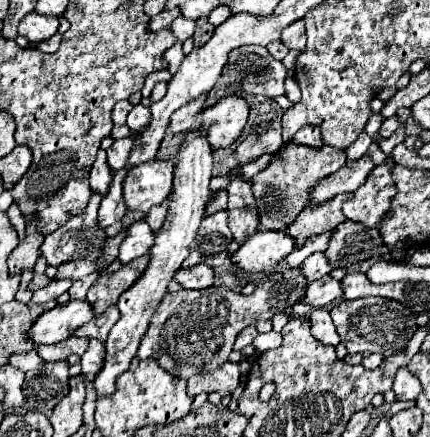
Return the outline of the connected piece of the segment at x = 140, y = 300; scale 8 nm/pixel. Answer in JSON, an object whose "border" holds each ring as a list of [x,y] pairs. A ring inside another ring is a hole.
{"border":[[[189,132],[185,136],[185,144],[181,146],[177,154],[177,166],[175,166],[175,180],[173,180],[173,202],[171,202],[171,214],[165,220],[163,230],[159,236],[155,236],[155,244],[151,248],[151,262],[145,270],[145,274],[127,290],[117,302],[117,308],[121,312],[119,322],[111,328],[109,338],[107,338],[107,354],[105,354],[105,364],[99,370],[95,378],[95,388],[97,388],[97,398],[107,396],[115,388],[115,380],[129,368],[131,360],[137,354],[139,342],[143,334],[147,332],[149,318],[153,316],[155,308],[159,306],[159,300],[167,292],[167,286],[175,272],[181,268],[181,262],[189,254],[189,244],[195,240],[195,230],[199,228],[205,212],[205,202],[209,196],[209,180],[211,180],[211,168],[213,168],[213,156],[211,156],[211,146],[205,142],[201,132]]]}

